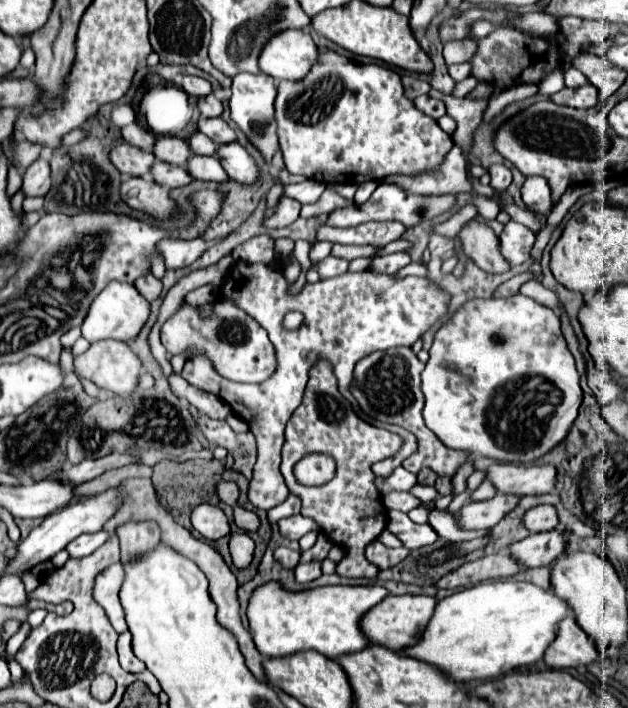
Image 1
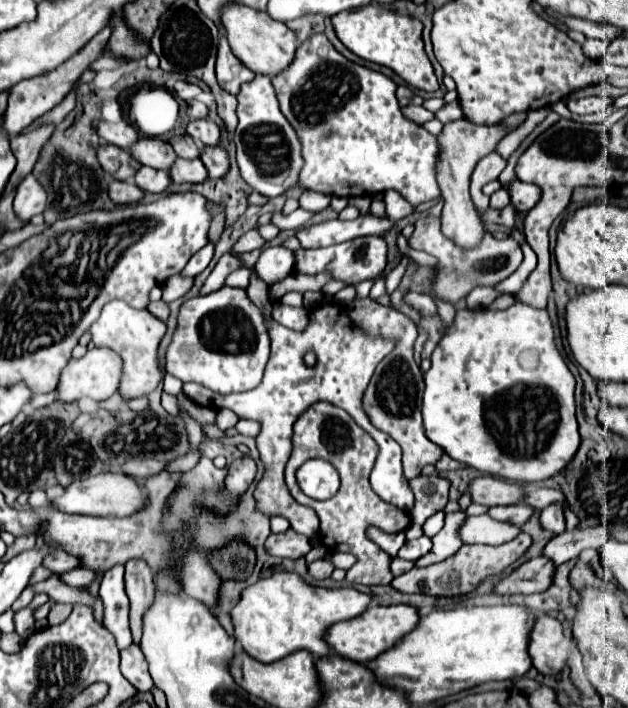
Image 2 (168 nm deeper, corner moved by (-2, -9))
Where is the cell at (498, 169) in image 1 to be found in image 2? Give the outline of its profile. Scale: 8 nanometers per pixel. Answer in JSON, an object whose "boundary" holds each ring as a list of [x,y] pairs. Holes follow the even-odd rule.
{"boundary":[[[499,189],[497,193],[491,195],[491,203],[489,203],[491,209],[503,209],[507,205],[509,205],[509,195],[507,195],[505,189]]]}

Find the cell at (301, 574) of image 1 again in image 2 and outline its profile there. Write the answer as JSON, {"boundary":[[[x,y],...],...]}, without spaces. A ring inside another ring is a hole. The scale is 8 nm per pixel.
{"boundary":[[[319,559],[319,561],[313,561],[309,565],[309,573],[313,575],[313,579],[327,579],[327,577],[331,577],[333,569],[335,569],[335,565],[331,561],[327,561],[327,559]]]}

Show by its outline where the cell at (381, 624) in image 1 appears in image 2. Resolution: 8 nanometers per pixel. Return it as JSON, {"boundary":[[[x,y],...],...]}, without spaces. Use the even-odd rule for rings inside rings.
{"boundary":[[[373,603],[359,617],[339,621],[339,625],[331,625],[331,629],[327,629],[327,645],[331,645],[331,655],[347,657],[349,661],[353,659],[359,663],[367,663],[375,659],[379,653],[393,647],[405,633],[409,633],[417,625],[417,621],[419,621],[419,613],[409,605],[383,607]]]}

